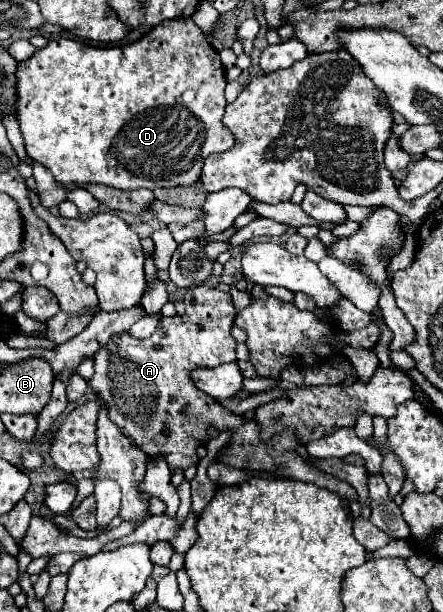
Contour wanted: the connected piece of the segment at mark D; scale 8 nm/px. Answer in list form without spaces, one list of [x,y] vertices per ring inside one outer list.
[[[190,18],[166,20],[158,26],[154,26],[140,40],[124,44],[124,46],[114,46],[114,48],[96,48],[96,46],[88,46],[80,40],[54,36],[44,48],[36,50],[28,60],[18,64],[18,70],[16,70],[16,118],[20,124],[22,136],[24,136],[26,154],[34,162],[40,162],[46,170],[50,170],[54,174],[54,180],[58,184],[62,184],[64,188],[84,188],[84,184],[106,184],[106,186],[124,188],[124,190],[192,186],[200,178],[204,158],[208,158],[214,152],[230,150],[234,146],[232,132],[222,124],[222,116],[224,116],[224,108],[226,108],[224,86],[226,86],[226,76],[224,76],[220,56],[208,42],[208,38],[202,34],[202,30]]]

